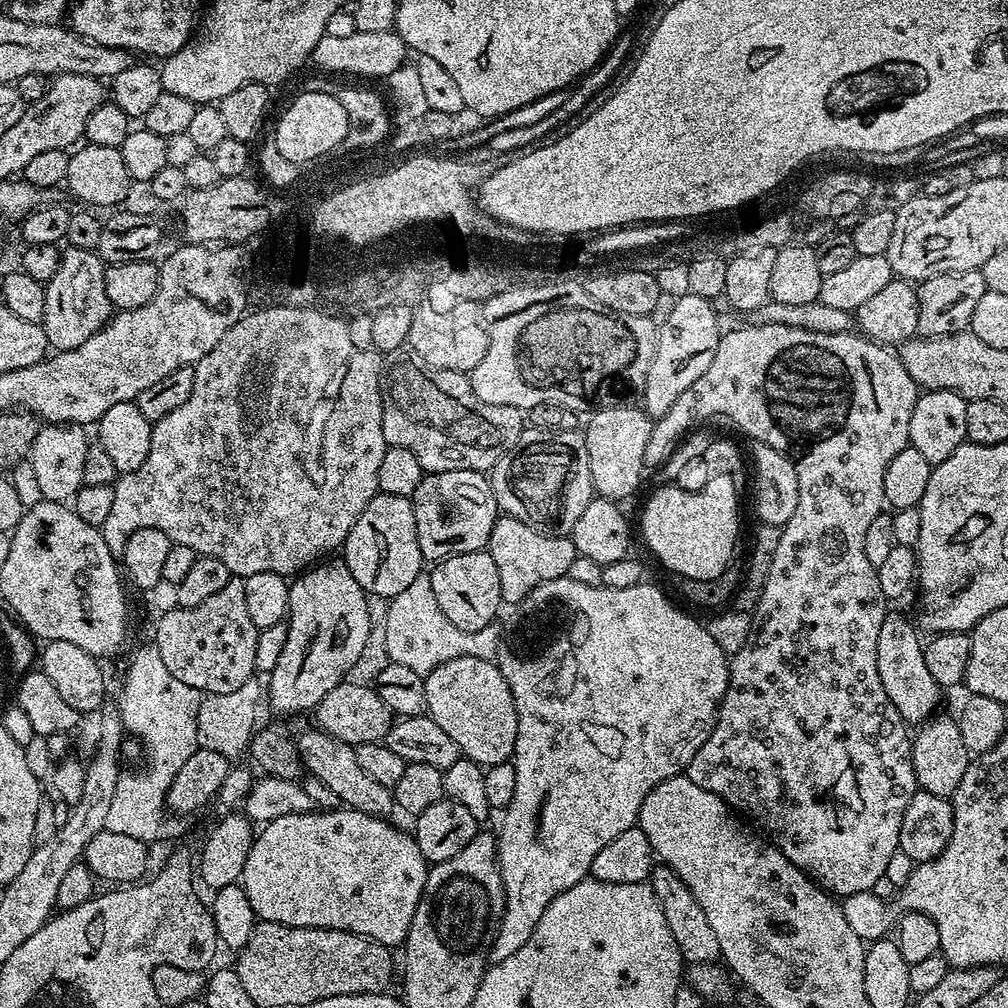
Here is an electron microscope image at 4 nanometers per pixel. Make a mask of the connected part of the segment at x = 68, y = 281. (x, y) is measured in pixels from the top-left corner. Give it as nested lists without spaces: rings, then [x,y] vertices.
[[[65,247],[61,251],[58,270],[54,270],[54,276],[44,285],[46,308],[42,321],[48,343],[56,352],[82,346],[86,338],[98,334],[98,330],[112,319],[114,309],[110,298],[106,298],[105,267],[93,250]]]

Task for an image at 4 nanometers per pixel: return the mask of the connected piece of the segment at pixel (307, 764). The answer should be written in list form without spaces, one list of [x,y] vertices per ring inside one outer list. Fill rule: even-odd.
[[[311,727],[301,736],[295,737],[296,749],[300,752],[300,762],[306,769],[307,775],[320,779],[326,787],[334,790],[341,805],[362,810],[371,816],[392,818],[392,815],[397,815],[398,809],[393,789],[382,786],[382,782],[374,782],[374,778],[370,778],[366,770],[358,766],[355,747],[321,732],[319,727]]]

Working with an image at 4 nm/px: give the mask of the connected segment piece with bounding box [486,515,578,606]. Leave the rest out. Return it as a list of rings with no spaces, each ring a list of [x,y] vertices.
[[[501,515],[496,521],[486,551],[494,558],[498,569],[498,582],[502,585],[502,601],[505,605],[517,606],[542,582],[550,582],[559,576],[567,576],[570,564],[578,555],[574,542],[568,536],[547,536],[518,518]]]

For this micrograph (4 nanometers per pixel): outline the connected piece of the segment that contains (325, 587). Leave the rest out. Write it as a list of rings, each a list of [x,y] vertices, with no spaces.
[[[320,562],[315,566],[299,573],[289,583],[288,586],[288,615],[286,623],[288,633],[286,634],[286,646],[282,646],[282,654],[278,654],[278,666],[274,666],[272,672],[266,676],[266,700],[272,703],[272,708],[276,712],[302,712],[306,708],[308,710],[315,709],[317,704],[322,702],[322,698],[326,698],[326,694],[330,694],[330,690],[334,690],[334,686],[345,683],[348,671],[355,666],[360,660],[360,655],[368,648],[368,639],[372,636],[372,616],[368,613],[369,597],[362,590],[362,586],[358,586],[358,582],[354,582],[354,574],[350,574],[350,570],[342,562],[336,564],[324,564],[328,562]]]

